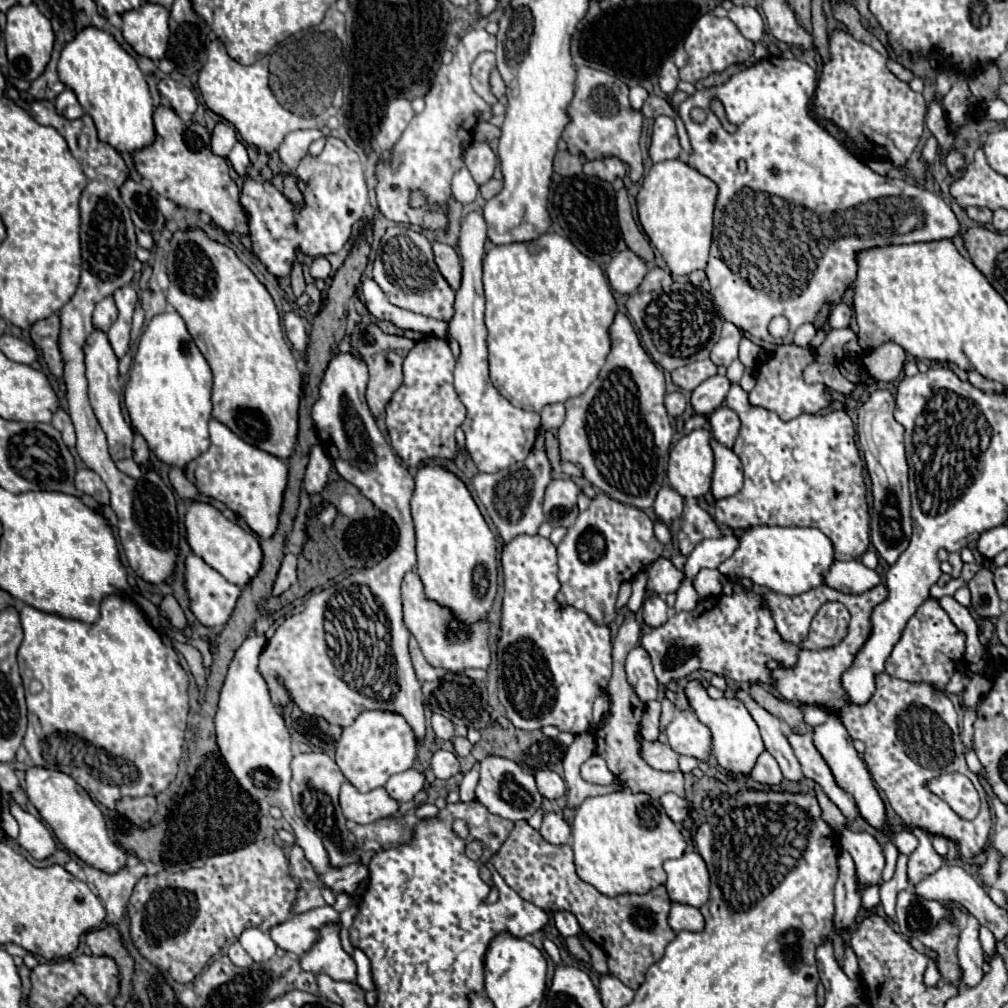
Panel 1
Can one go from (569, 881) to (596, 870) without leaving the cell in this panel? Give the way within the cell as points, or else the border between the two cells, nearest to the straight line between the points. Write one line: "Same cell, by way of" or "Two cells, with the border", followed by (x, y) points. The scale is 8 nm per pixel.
Two cells, with the border (569, 843), (574, 851), (574, 864), (576, 865), (577, 875), (583, 881), (602, 891), (605, 895), (641, 894), (665, 884)

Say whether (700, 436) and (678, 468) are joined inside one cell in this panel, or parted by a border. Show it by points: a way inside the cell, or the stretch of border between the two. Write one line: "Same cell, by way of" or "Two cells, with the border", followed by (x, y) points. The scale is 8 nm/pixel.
Same cell, by way of (691, 450)

